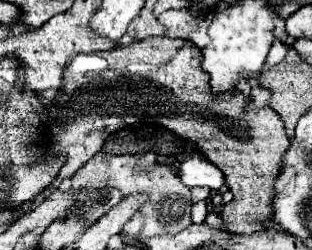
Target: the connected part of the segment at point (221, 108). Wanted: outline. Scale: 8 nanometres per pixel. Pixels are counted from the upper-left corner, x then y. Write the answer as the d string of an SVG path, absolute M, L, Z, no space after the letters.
M147 37L143 41L121 45L105 53L77 55L67 71L65 83L59 97L53 101L55 109L49 109L45 121L45 139L55 153L67 155L53 187L57 187L65 177L71 177L81 169L95 153L99 153L105 141L119 129L135 123L157 123L177 133L179 137L193 141L225 173L225 183L233 193L233 201L221 207L223 227L229 231L255 233L265 229L265 221L271 217L271 197L273 183L281 169L285 151L289 149L289 137L285 133L281 117L271 107L257 107L251 95L237 89L233 97L213 97L209 93L209 73L201 69L201 49L189 39L169 39L169 37Z

